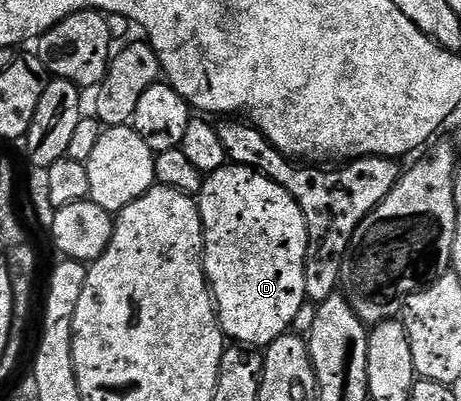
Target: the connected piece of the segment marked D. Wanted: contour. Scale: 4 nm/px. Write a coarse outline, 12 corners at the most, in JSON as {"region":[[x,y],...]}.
{"region":[[227,163],[196,200],[223,333],[271,345],[308,301],[296,199]]}

